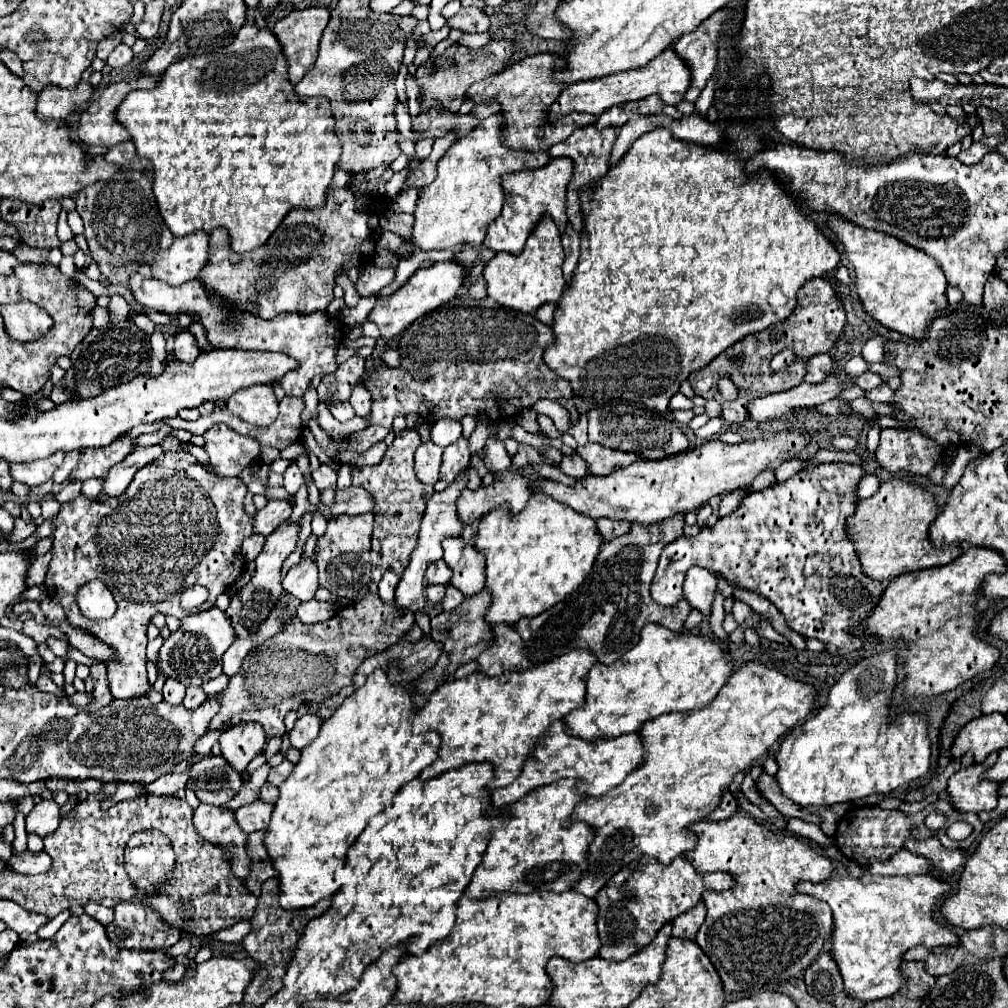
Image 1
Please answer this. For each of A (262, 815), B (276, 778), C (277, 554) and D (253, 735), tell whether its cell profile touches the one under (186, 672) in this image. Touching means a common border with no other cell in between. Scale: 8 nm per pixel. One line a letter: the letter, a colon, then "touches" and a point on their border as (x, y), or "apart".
A: apart
B: apart
C: touches (230, 624)
D: apart

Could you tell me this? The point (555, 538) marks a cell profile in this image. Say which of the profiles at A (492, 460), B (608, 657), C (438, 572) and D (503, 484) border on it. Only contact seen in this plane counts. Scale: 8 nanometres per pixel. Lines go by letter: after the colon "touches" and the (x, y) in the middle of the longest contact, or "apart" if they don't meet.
A: apart
B: touches (559, 600)
C: apart
D: touches (508, 506)

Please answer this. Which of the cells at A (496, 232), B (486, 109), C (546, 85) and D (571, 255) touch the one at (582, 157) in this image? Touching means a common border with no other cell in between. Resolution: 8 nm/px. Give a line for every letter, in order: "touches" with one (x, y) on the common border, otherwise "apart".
A: touches (568, 183)
B: apart
C: touches (570, 135)
D: touches (574, 228)

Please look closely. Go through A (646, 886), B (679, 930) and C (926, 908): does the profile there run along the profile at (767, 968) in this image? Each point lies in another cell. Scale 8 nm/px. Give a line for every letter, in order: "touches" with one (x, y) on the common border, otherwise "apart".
A: touches (709, 872)
B: touches (703, 920)
C: touches (820, 900)

